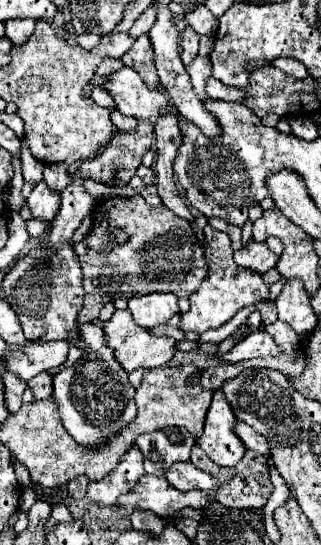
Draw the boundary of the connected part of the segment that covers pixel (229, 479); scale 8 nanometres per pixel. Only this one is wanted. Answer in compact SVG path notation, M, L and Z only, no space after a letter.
M197 444L193 446L193 452L191 452L191 462L193 462L195 466L199 466L201 470L211 472L211 474L221 482L221 488L219 488L219 492L217 492L217 502L221 502L221 504L227 506L227 508L241 508L241 510L245 510L245 508L263 508L265 502L267 502L267 498L269 498L271 492L273 492L273 484L271 484L271 480L269 480L269 470L267 470L265 460L267 460L267 458L261 456L259 452L247 450L245 456L243 456L243 462L239 462L239 464L233 466L233 468L223 468L223 466L217 466L215 462L211 462L209 456L207 456L203 450L199 450Z

